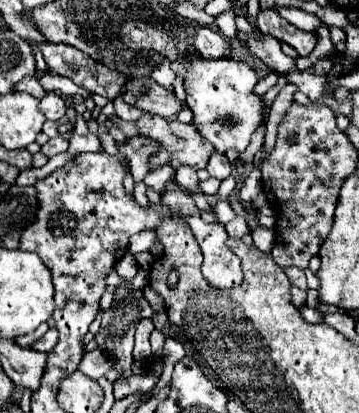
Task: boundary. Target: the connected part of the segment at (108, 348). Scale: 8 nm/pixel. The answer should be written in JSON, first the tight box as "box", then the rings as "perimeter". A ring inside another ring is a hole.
{"box":[95,286,153,378],"perimeter":[[[119,286],[115,296],[113,296],[113,304],[111,308],[101,312],[101,328],[95,334],[97,340],[97,348],[103,350],[109,360],[113,362],[113,370],[119,370],[121,378],[129,378],[133,376],[133,336],[135,336],[135,326],[139,320],[143,318],[151,318],[153,316],[153,308],[149,306],[149,302],[145,300],[143,292],[131,292],[129,286]]]}

